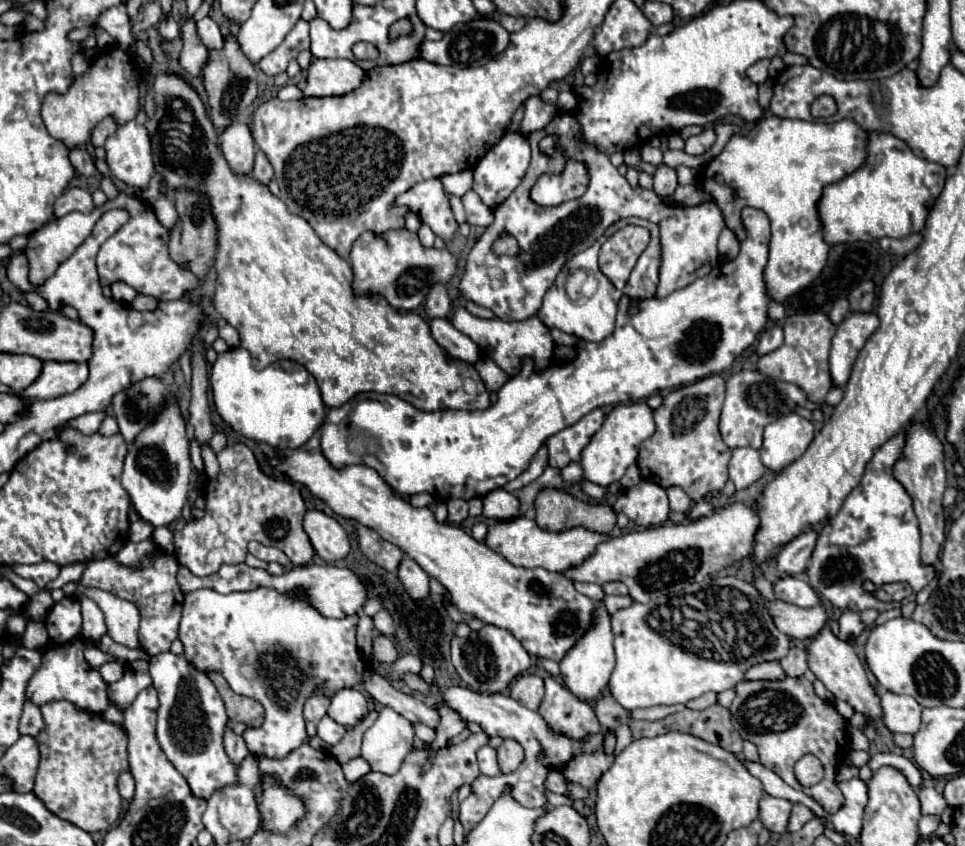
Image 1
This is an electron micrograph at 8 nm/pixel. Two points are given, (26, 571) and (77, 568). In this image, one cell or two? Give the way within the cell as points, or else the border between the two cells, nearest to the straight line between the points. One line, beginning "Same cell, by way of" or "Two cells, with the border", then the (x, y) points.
Two cells, with the border (45, 590), (45, 588), (52, 581), (54, 581), (56, 577), (58, 577), (61, 568)

